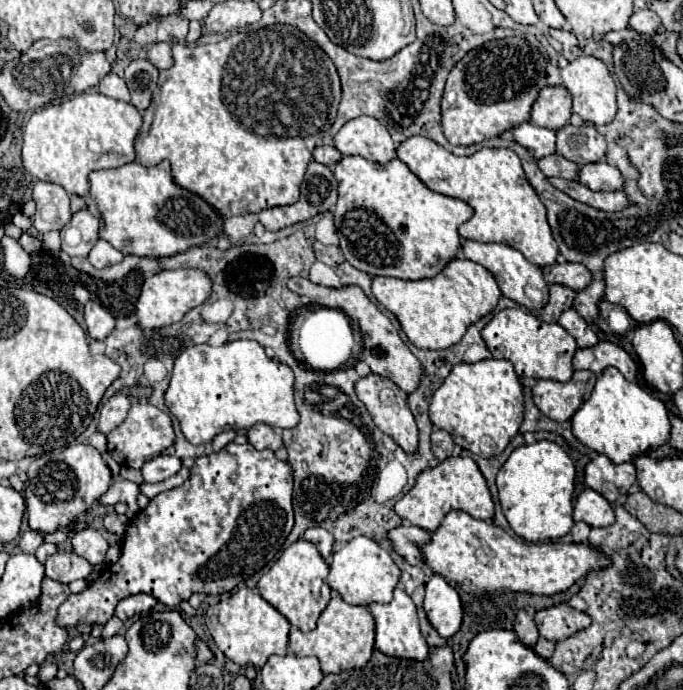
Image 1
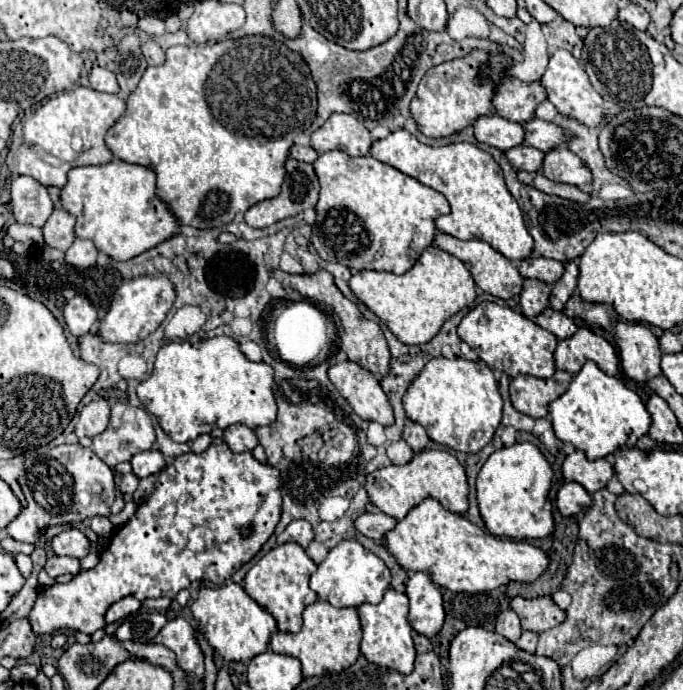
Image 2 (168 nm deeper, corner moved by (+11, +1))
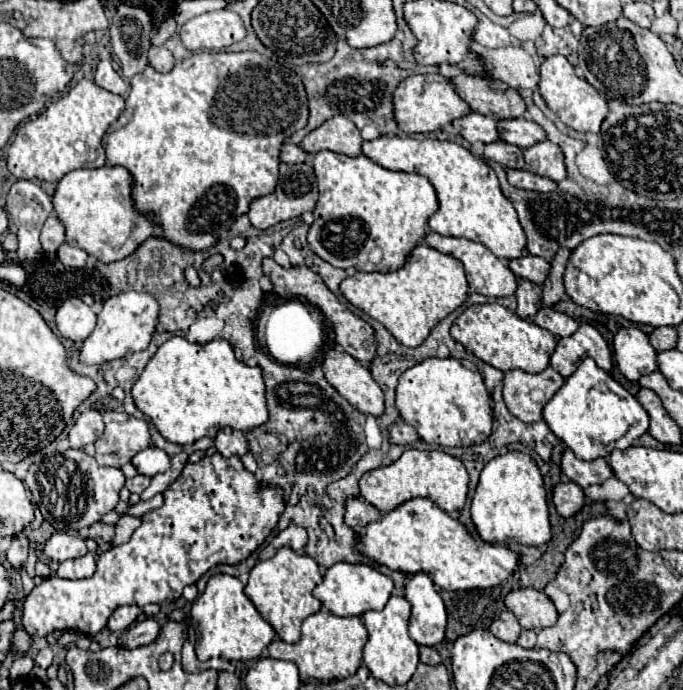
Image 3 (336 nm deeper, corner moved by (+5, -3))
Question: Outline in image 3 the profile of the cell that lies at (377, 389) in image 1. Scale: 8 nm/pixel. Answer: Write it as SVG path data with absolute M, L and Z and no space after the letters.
M326 350L322 360L326 380L362 414L384 414L384 392L372 378L370 370L346 352Z

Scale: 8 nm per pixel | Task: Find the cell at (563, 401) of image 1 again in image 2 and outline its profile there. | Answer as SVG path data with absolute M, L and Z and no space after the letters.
M556 370L552 378L516 376L510 380L512 406L532 418L548 416L548 404L562 396L570 386L572 374Z

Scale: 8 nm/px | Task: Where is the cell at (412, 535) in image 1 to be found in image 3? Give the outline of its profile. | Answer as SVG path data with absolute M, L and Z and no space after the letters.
M352 498L346 502L346 516L344 522L358 534L364 532L364 528L370 522L376 522L382 518L382 512L378 508L374 508L372 504L368 504L364 498Z

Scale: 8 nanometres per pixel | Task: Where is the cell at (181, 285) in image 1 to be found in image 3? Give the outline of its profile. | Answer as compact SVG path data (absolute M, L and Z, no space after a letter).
M122 292L104 302L102 312L98 314L98 322L94 332L84 340L80 348L80 360L84 364L102 364L108 360L124 358L128 354L146 350L152 334L156 332L160 318L160 304L148 292Z

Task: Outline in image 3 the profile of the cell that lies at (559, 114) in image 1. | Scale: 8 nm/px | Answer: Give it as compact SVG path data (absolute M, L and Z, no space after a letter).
M460 74L452 78L456 92L470 104L478 114L490 116L494 120L520 118L526 112L526 100L518 90L496 78L482 78Z

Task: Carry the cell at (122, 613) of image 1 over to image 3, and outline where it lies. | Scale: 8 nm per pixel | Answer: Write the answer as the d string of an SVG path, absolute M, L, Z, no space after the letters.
M136 604L130 606L120 606L114 610L114 614L108 620L108 628L112 632L124 632L128 626L132 626L136 622L136 618L142 614L142 610Z

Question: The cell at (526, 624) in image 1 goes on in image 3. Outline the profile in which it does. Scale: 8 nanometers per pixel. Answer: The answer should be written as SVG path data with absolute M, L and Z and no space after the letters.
M504 610L504 612L492 622L490 632L492 632L496 638L504 640L504 642L516 642L518 636L520 636L520 632L522 632L522 626L520 626L518 618L516 618L510 610Z

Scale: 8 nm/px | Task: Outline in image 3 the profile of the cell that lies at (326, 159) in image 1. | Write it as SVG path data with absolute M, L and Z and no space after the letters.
M286 142L282 146L282 152L280 152L280 160L282 162L288 162L288 164L302 164L306 162L308 154L302 150L302 146L296 146L292 142Z

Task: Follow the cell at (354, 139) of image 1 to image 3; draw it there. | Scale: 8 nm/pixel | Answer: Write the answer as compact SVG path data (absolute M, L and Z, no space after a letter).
M332 116L320 128L312 130L304 140L302 148L308 154L318 154L320 150L330 150L356 158L362 154L362 136L352 120L346 116Z

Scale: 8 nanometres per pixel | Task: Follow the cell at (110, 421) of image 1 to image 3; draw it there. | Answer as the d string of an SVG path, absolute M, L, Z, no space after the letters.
M86 410L80 414L80 418L76 420L76 424L72 426L68 440L70 440L70 448L84 448L86 444L96 442L96 438L104 432L104 420L102 414L98 410Z

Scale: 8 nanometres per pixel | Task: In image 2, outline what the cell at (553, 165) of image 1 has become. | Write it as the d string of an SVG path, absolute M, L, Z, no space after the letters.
M516 146L504 152L504 156L508 156L508 162L516 168L516 170L526 170L526 172L536 172L542 166L542 158L544 154L536 148L530 146Z

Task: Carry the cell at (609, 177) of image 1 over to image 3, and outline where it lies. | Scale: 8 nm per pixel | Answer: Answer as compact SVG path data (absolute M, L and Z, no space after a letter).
M544 140L542 144L536 144L534 148L526 148L524 158L526 158L524 170L528 172L550 178L554 182L562 182L568 178L566 166L564 166L564 154L558 148L558 144L550 140Z

